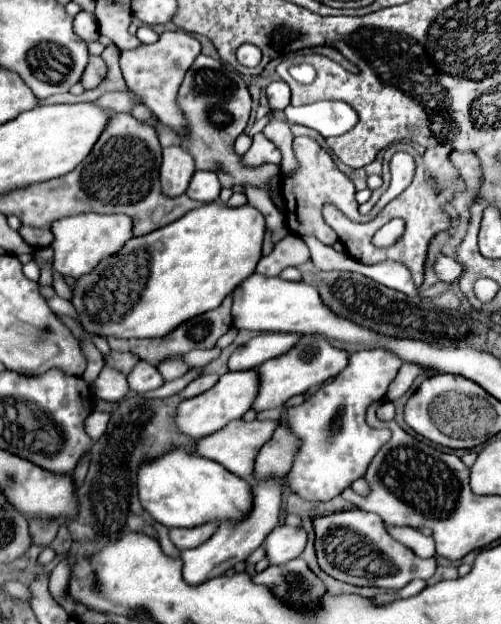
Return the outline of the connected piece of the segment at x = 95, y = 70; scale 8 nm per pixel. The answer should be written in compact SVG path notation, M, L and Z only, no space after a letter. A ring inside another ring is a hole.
M92 55L92 57L90 57L90 63L88 63L88 67L86 67L86 71L84 71L80 83L84 85L84 89L96 89L96 87L106 79L106 73L108 73L108 69L106 69L104 59Z

